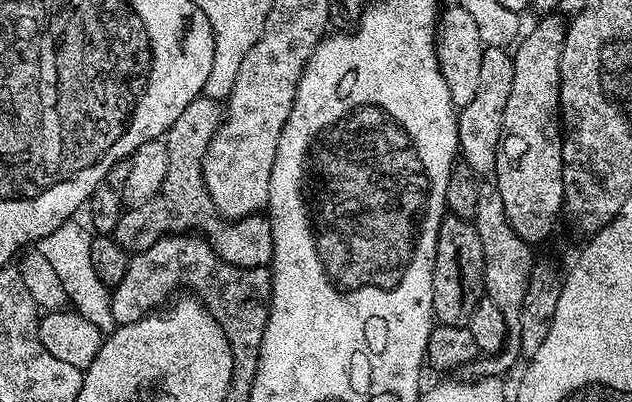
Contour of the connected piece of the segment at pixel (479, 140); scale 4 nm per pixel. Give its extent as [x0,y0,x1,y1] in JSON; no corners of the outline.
[458,47,534,379]

